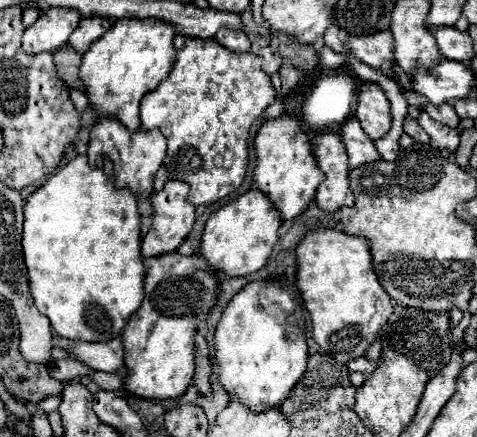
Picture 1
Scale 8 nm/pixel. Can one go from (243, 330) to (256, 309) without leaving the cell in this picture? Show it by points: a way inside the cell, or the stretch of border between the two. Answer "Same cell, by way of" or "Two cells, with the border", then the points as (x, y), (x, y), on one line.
Same cell, by way of (255, 321)

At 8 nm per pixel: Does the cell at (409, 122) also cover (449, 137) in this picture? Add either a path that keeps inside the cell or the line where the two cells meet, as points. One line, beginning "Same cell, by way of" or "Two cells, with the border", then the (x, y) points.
Two cells, with the border (417, 119), (417, 122), (419, 122), (419, 124), (422, 126), (422, 129), (424, 129), (424, 131), (428, 133), (432, 143)

